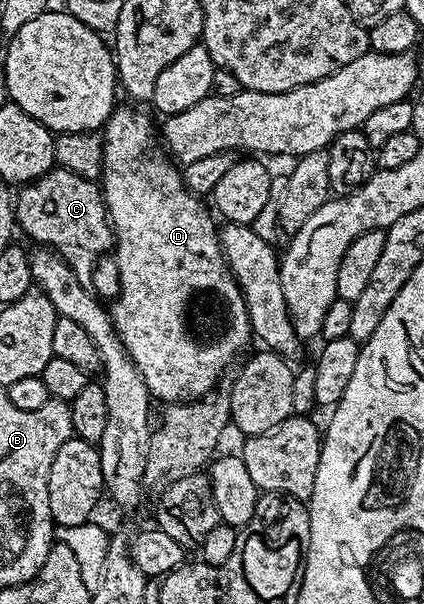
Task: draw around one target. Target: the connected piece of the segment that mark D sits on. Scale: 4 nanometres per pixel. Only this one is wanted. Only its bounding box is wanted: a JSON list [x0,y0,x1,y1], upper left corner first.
[101,107,252,401]

